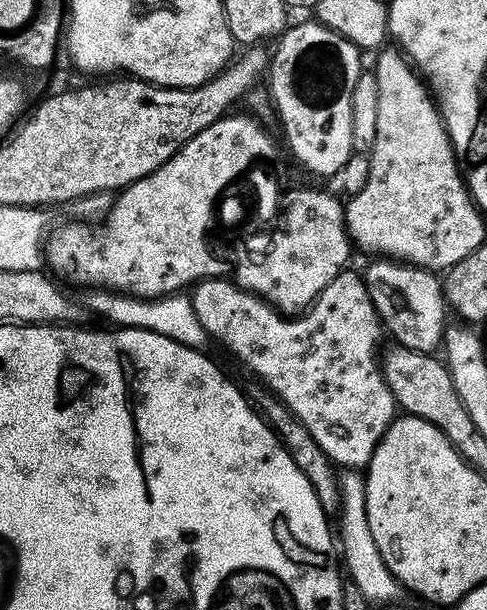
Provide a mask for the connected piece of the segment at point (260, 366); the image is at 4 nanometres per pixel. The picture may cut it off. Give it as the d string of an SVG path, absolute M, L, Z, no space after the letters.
M352 271L339 274L335 279L331 279L331 283L327 283L327 287L323 287L323 291L313 300L312 305L308 309L304 310L300 315L293 315L297 317L284 317L286 314L282 310L276 309L275 306L258 297L256 293L248 293L248 291L241 288L240 285L234 283L232 280L229 280L230 282L225 280L221 277L211 277L198 281L196 285L192 286L191 296L193 306L195 307L195 315L199 315L199 323L203 323L206 334L210 338L218 337L257 376L254 378L264 385L270 393L274 393L301 420L303 427L307 427L307 431L311 431L315 443L319 443L319 447L323 447L323 451L333 460L335 466L344 467L349 471L364 470L369 464L375 447L380 443L381 436L385 434L387 427L399 413L398 403L381 374L379 350L382 348L381 337L383 338L383 326L381 324L381 317L375 309L375 303L371 303L371 295L365 286L364 276L360 272L352 273Z

